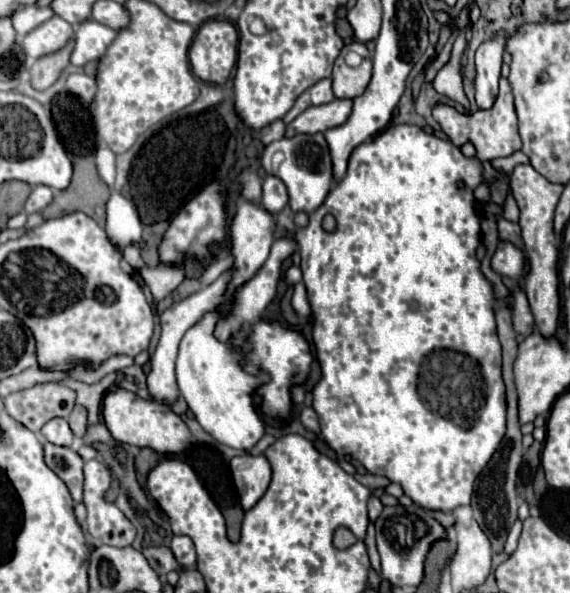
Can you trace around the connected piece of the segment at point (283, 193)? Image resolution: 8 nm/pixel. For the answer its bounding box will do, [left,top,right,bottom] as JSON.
[261,175,289,215]

